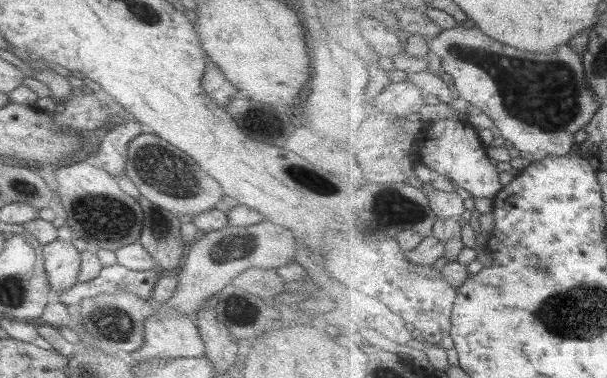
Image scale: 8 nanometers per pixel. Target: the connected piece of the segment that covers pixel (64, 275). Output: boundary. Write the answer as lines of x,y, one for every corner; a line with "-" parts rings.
52,240
43,245
41,256
53,296
66,292
77,282
81,255
70,241

